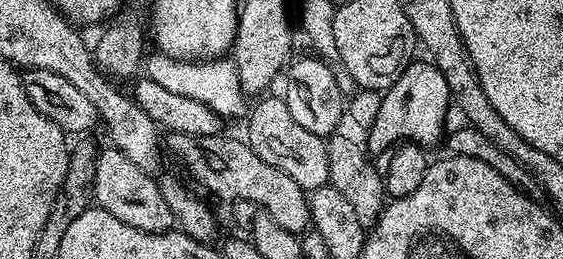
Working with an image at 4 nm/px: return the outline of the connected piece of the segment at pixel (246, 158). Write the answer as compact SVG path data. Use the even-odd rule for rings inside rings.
M171 132L167 136L166 147L167 150L169 147L184 162L185 169L206 190L213 191L218 198L225 199L225 201L234 199L254 201L259 210L270 213L270 217L274 217L274 221L278 221L278 225L282 225L282 229L290 229L290 233L295 235L300 235L309 226L308 201L304 188L298 185L298 181L294 181L294 177L286 177L286 173L282 173L282 169L274 169L274 165L262 161L262 157L258 157L258 153L254 153L254 149L243 138L231 139L228 133L187 135L186 133Z

